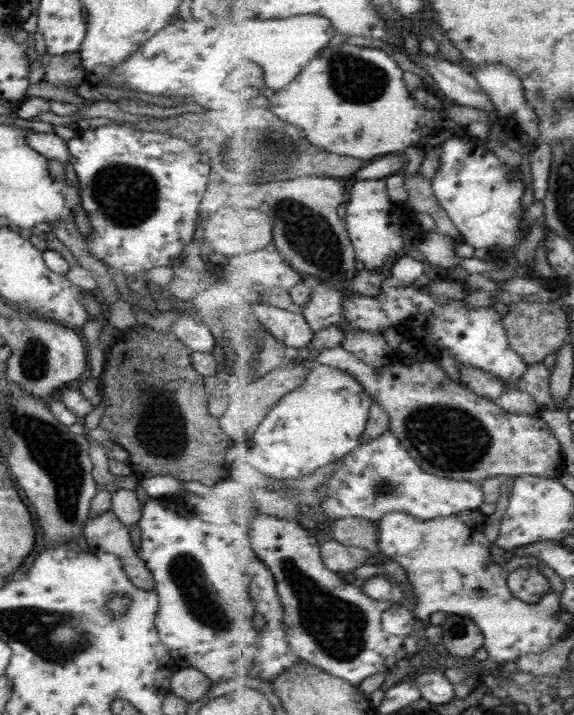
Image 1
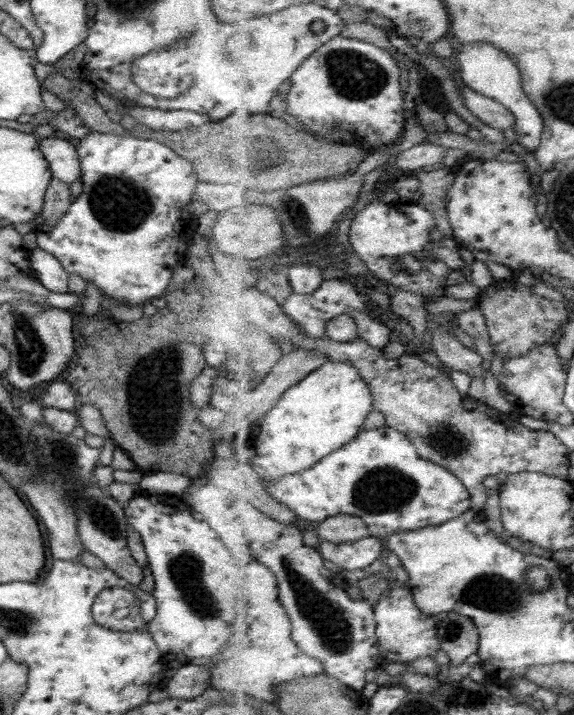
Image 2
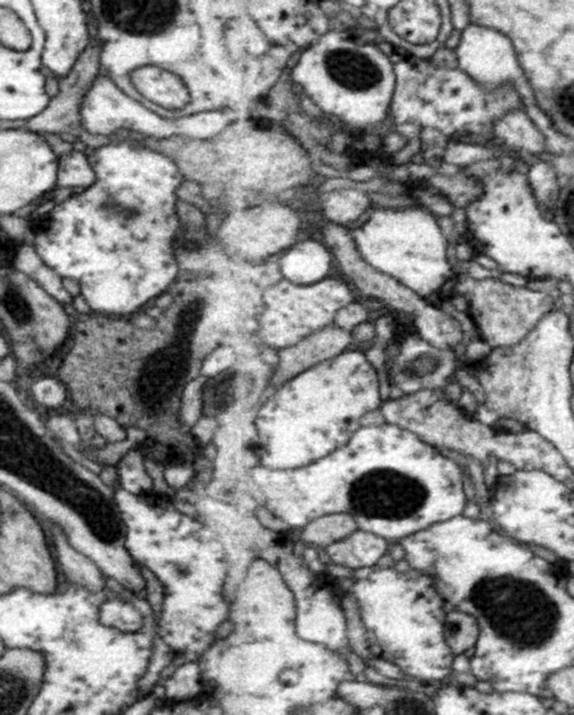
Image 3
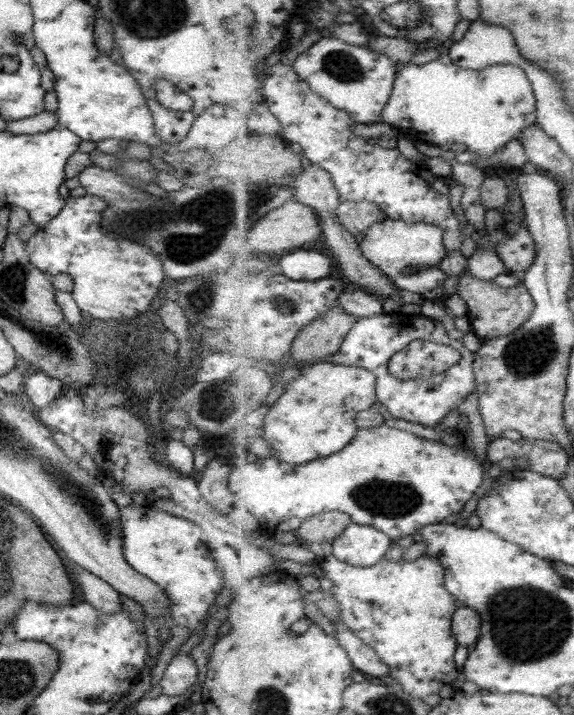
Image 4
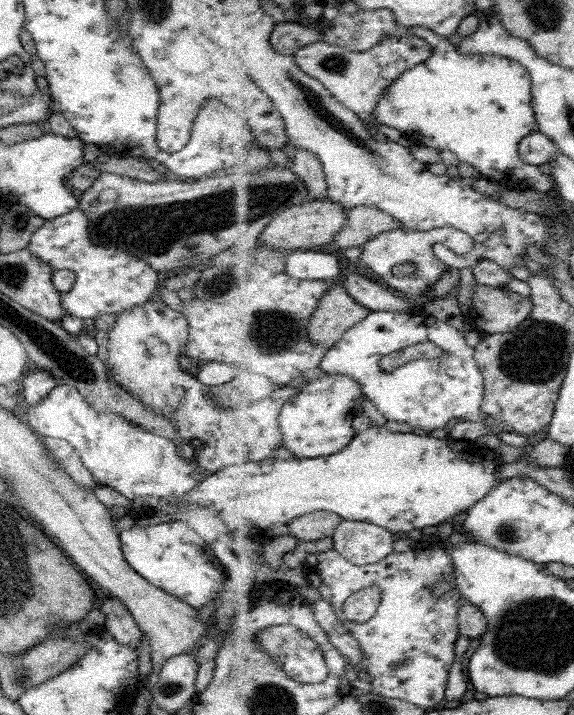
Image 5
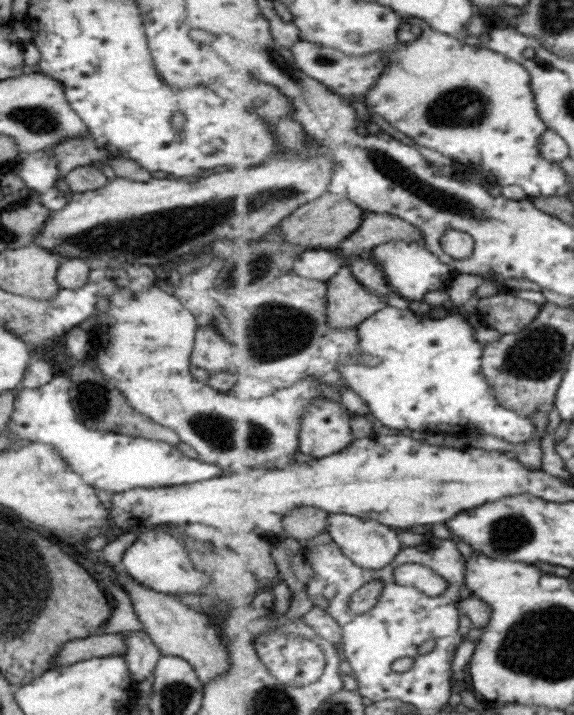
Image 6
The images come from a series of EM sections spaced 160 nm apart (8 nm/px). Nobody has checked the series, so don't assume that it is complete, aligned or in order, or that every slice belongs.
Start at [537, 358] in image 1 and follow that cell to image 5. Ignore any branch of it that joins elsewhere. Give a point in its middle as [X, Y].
[494, 311]

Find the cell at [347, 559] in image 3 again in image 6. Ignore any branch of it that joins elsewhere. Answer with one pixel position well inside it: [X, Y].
[373, 545]

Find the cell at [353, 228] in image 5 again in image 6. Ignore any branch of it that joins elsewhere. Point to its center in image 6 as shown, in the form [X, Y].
[377, 229]

